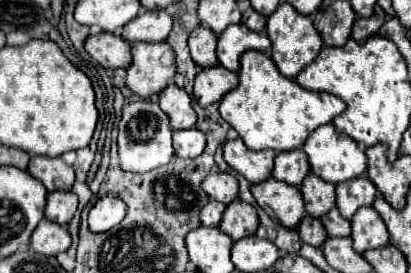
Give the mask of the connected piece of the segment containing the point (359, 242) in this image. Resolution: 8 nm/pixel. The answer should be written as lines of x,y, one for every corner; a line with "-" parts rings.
374,207
360,209
350,221
352,221
352,239
356,253
378,249
390,243
388,229

